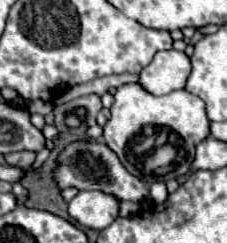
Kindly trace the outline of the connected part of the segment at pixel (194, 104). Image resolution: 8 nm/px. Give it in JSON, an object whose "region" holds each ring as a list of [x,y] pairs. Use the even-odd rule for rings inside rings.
{"region":[[[126,84],[116,90],[110,110],[112,116],[104,124],[104,140],[122,158],[126,170],[146,184],[188,176],[196,146],[210,134],[204,102],[186,90],[152,96],[138,84]],[[164,150],[170,150],[170,154],[162,154]]]}

